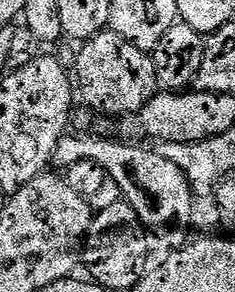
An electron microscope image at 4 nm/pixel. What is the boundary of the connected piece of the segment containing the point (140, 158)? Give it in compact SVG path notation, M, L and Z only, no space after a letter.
M66 133L56 144L50 166L57 171L68 171L75 163L85 161L99 163L110 182L112 184L114 182L125 195L124 200L139 215L141 224L146 230L155 239L157 237L169 245L168 248L182 248L190 236L188 233L195 200L189 181L170 160L163 159L159 151L149 151L133 146L136 144L122 142Z

